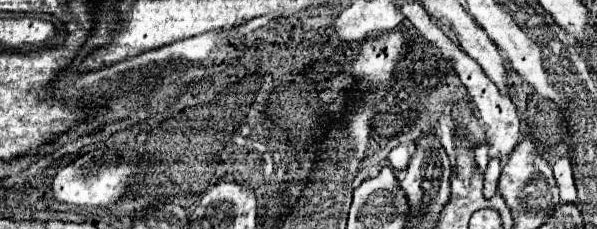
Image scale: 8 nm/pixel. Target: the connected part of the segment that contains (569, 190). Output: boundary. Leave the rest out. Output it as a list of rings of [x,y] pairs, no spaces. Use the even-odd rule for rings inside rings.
[[[561,157],[555,161],[553,165],[553,175],[561,193],[563,201],[577,201],[577,189],[575,189],[575,181],[573,181],[573,171],[571,171],[571,163],[567,157]]]

